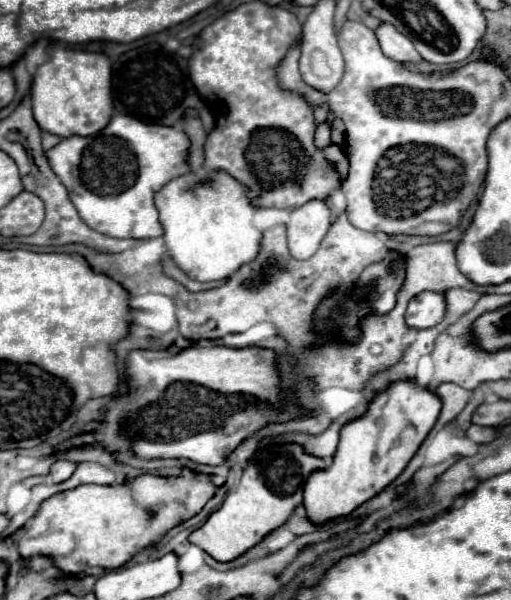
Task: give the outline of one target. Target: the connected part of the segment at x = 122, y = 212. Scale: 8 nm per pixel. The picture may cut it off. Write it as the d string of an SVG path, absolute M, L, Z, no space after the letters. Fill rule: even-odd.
M112 115L110 123L98 135L90 135L90 137L74 135L70 139L62 139L54 149L46 151L46 159L52 171L68 189L70 201L74 203L80 219L88 227L110 237L150 239L150 237L160 237L164 233L152 199L156 191L162 189L164 183L168 183L178 175L190 173L186 165L188 147L190 147L190 139L186 139L186 133L178 127L154 127L128 115Z

